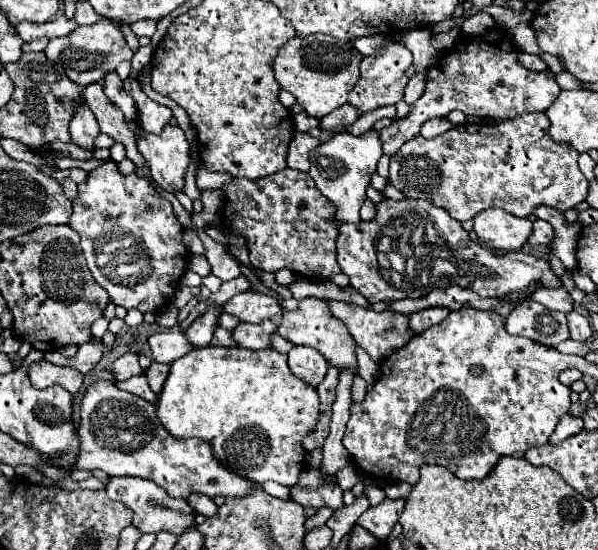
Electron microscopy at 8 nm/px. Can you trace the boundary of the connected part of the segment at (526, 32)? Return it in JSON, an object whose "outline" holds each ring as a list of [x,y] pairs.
{"outline":[[[519,23],[511,33],[513,33],[513,39],[515,39],[515,43],[517,43],[517,47],[519,47],[521,51],[535,53],[535,55],[543,55],[543,49],[537,45],[535,31],[533,31],[529,25]]]}

